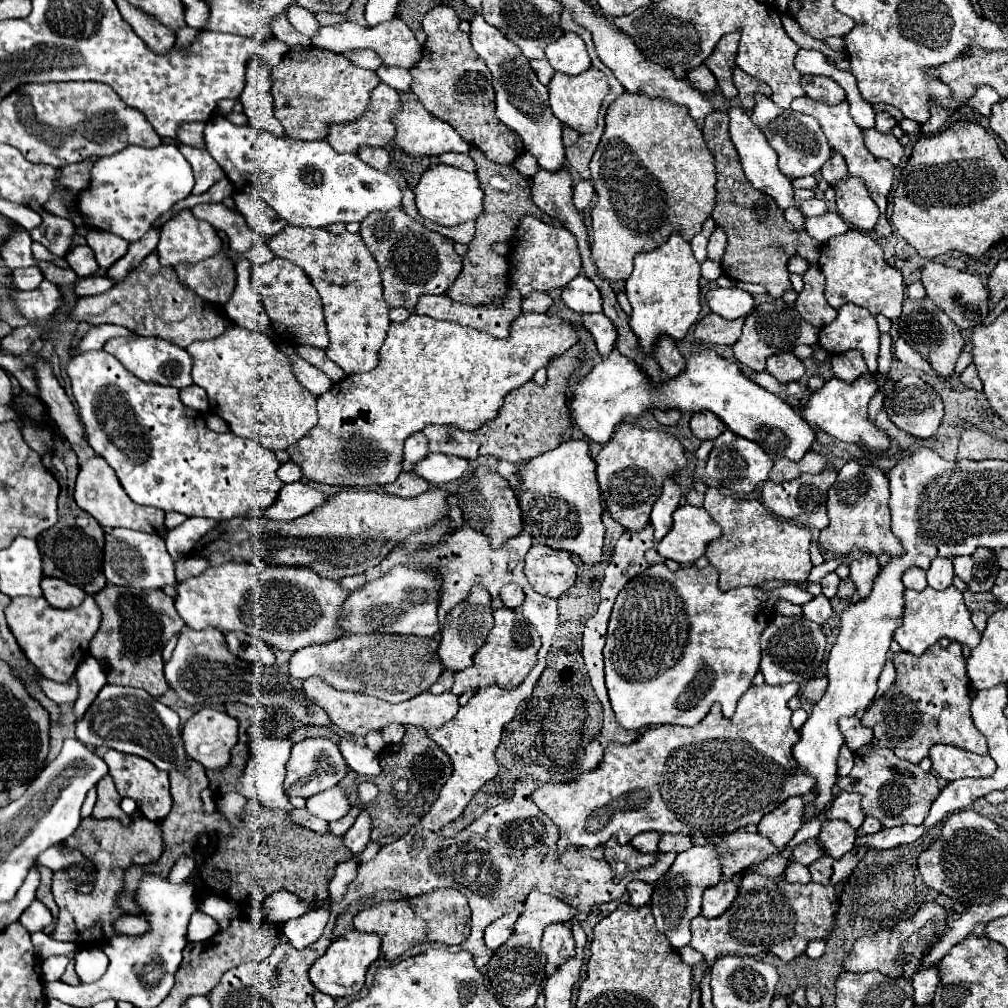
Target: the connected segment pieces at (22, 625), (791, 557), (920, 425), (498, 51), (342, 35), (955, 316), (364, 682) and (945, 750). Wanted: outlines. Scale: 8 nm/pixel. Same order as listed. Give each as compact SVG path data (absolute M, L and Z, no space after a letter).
M92 596L82 606L68 610L52 608L44 598L14 598L6 608L6 618L22 652L42 676L54 682L68 682L78 664L88 656L88 644L100 626L100 608Z
M708 488L704 508L722 526L722 536L710 542L706 556L720 574L720 590L738 586L758 586L768 580L806 582L812 570L810 562L810 530L776 518L758 500L736 500L724 496L716 488Z
M904 376L898 382L892 382L890 388L886 390L884 398L884 410L888 412L888 418L904 432L916 436L916 438L930 438L936 434L942 416L944 416L944 406L940 394L928 386L920 376Z
M480 14L470 20L470 42L474 52L492 72L498 120L522 138L526 152L530 152L542 168L560 170L566 160L562 144L562 122L552 114L548 106L548 90L538 82L530 62L512 40L508 40L498 28L490 26Z
M400 18L382 22L372 28L364 28L356 22L324 26L312 36L312 46L334 52L334 54L344 54L344 52L352 52L352 50L372 50L382 58L384 66L400 66L400 68L408 68L408 70L412 70L422 58L422 46L416 42L414 32Z
M928 262L922 270L922 284L926 288L928 298L932 302L936 302L952 318L952 322L962 330L980 326L984 322L984 318L988 316L988 290L980 282L980 278L974 274L960 272L956 268L948 268L944 264Z
M344 636L328 644L302 648L290 658L290 676L296 680L318 676L336 690L364 692L388 702L404 702L422 694L438 680L440 674L442 664L438 662L438 642L434 638L418 636Z
M932 746L930 760L934 772L948 782L958 778L984 778L994 774L996 770L996 762L992 760L992 756L980 756L956 746Z

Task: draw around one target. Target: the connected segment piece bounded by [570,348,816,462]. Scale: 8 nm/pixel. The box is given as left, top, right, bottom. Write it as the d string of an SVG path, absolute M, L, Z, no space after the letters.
M612 348L610 354L602 356L600 364L596 364L586 376L582 376L572 386L570 420L580 428L580 432L588 440L598 442L598 444L606 444L610 440L616 424L620 424L626 416L638 418L646 410L654 410L654 408L678 408L678 410L690 410L690 412L710 410L726 424L728 430L732 430L734 434L738 434L742 438L748 438L748 440L760 444L766 450L766 454L770 454L772 458L786 456L788 460L798 462L810 450L812 442L816 440L816 430L794 408L790 408L786 402L782 402L776 394L772 394L772 392L760 388L758 384L754 384L752 380L748 380L740 372L736 362L718 356L714 350L704 350L698 354L692 354L686 358L686 362L688 362L688 366L678 378L672 378L666 384L654 384L652 380L648 380L648 376L632 360L622 356L618 352L618 348Z

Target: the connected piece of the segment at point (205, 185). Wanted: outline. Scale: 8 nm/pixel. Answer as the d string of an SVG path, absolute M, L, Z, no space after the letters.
M210 162L210 166L192 166L192 168L194 168L194 178L196 178L192 194L206 192L214 182L218 182L224 176L222 168L216 162Z

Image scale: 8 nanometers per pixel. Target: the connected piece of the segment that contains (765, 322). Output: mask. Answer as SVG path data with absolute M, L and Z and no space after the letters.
M776 300L776 302L766 302L766 304L756 306L746 316L746 322L744 322L744 328L742 328L742 336L732 346L732 350L734 350L734 358L740 364L748 366L750 370L762 372L766 368L766 358L768 356L782 354L782 352L794 352L794 348L798 344L812 346L816 342L818 342L818 328L810 326L792 306L788 306L782 300Z

